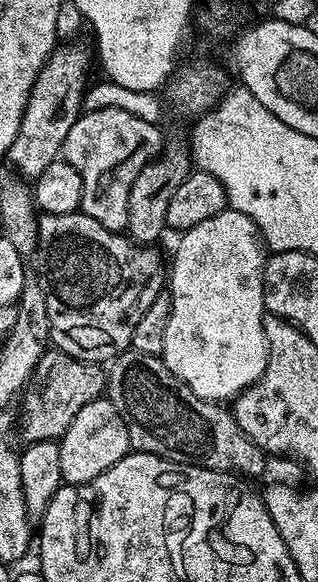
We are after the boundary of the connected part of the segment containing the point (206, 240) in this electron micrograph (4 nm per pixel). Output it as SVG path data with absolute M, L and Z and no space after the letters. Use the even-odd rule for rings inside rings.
M236 207L197 223L182 234L171 261L171 293L161 359L178 381L203 401L227 403L239 396L265 371L267 344L263 334L263 262L259 229Z

